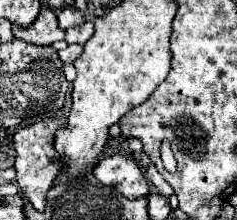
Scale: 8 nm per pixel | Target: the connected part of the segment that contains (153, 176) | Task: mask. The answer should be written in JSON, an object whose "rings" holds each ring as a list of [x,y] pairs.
{"rings":[[[153,163],[146,169],[146,178],[160,191],[159,194],[165,197],[174,194],[173,188],[163,179]]]}

